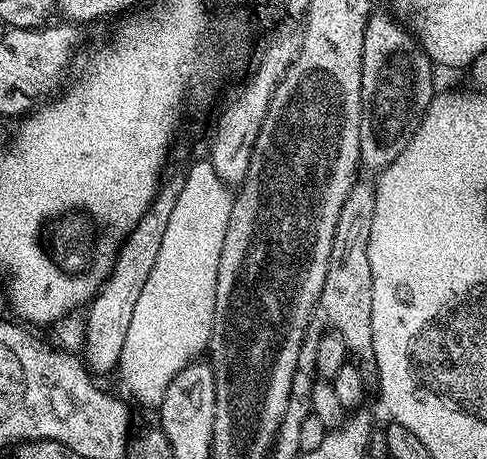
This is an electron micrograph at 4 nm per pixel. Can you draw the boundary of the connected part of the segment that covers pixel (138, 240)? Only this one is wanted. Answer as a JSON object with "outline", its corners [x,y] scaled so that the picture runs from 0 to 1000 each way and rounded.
{"outline":[[[349,381],[329,397],[326,418],[298,473],[290,473],[269,510],[242,532],[228,590],[177,671],[166,773],[179,806],[197,819],[220,817],[228,806],[234,810],[244,797],[244,780],[257,760],[257,725],[265,725],[265,708],[273,702],[273,671],[290,649],[290,630],[322,569],[322,549],[331,545],[331,525],[339,516],[347,473],[355,466],[355,447],[363,447],[363,429],[372,429],[376,381]]]}

